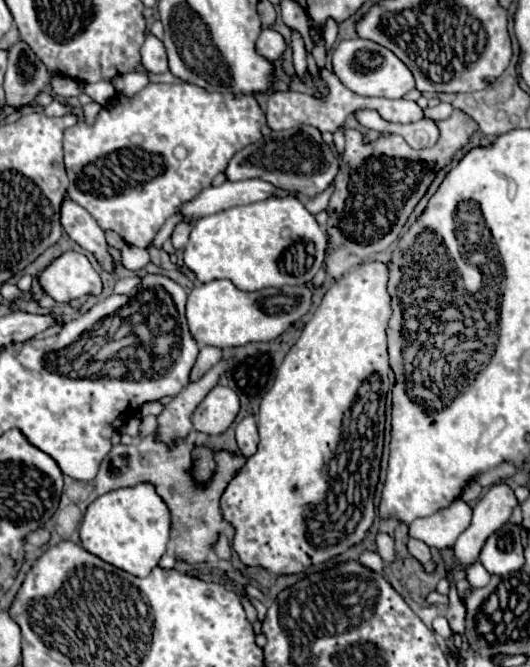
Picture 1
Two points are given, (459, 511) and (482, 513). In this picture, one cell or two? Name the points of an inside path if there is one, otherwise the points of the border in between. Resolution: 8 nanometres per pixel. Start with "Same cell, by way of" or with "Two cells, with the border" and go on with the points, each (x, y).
Two cells, with the border (452, 548), (459, 535), (471, 525), (473, 516), (472, 505)

